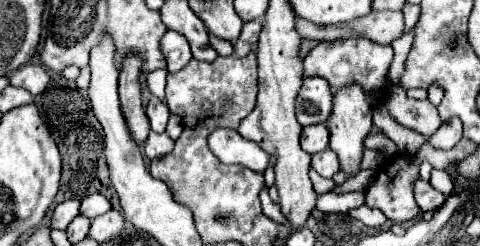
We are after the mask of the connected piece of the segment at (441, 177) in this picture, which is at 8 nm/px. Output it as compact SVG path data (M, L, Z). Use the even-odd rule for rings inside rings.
M433 169L429 183L438 191L443 193L446 197L449 197L453 193L454 185L448 175L443 170Z

